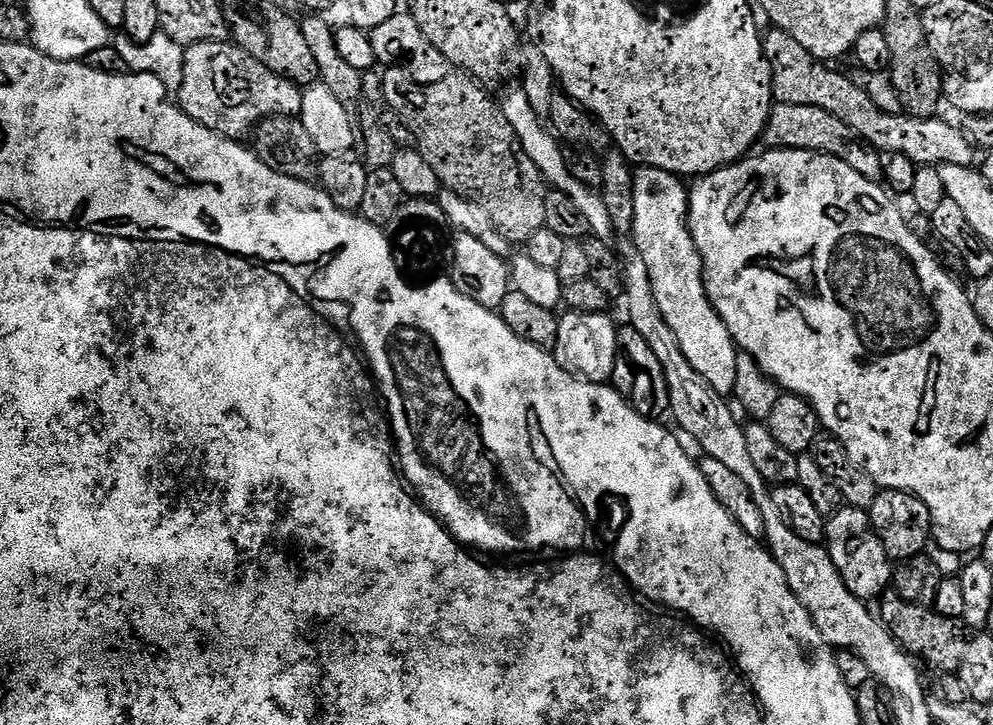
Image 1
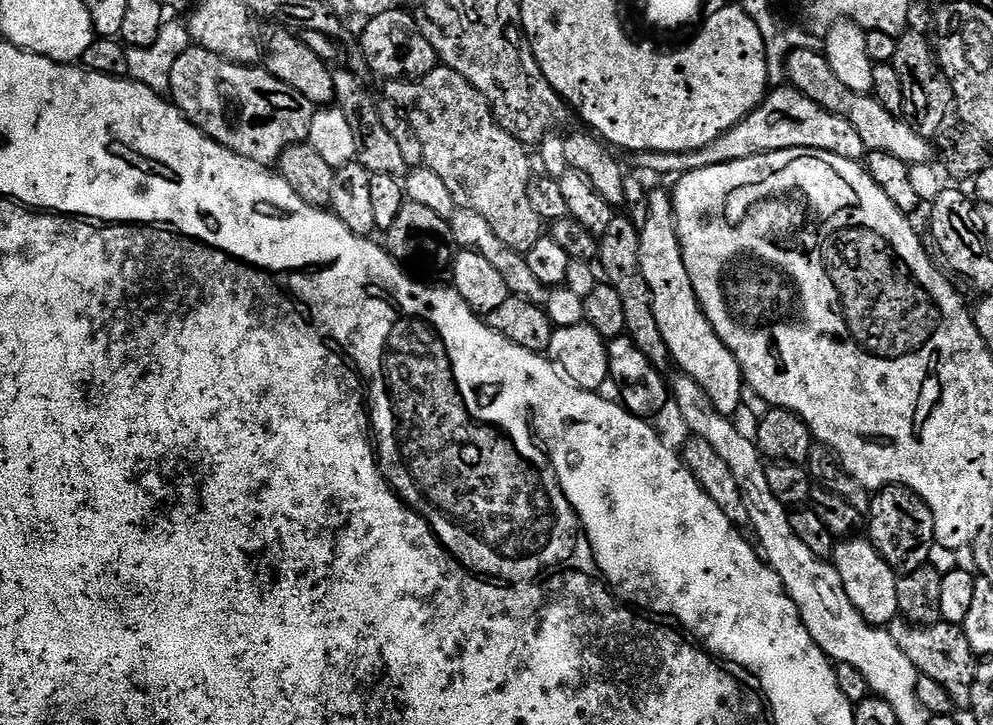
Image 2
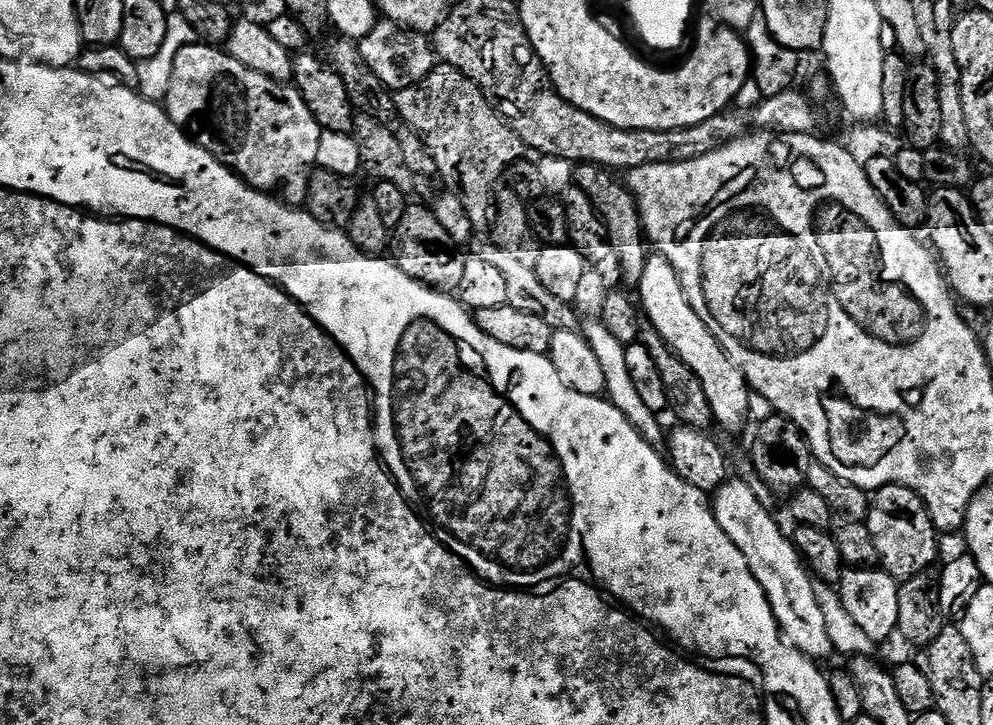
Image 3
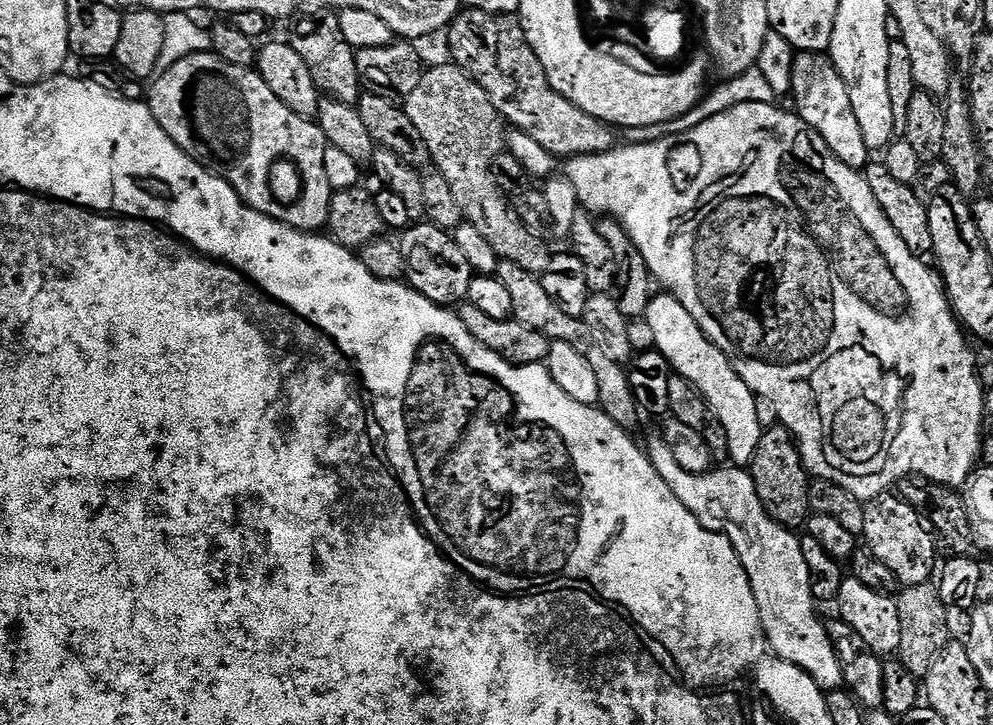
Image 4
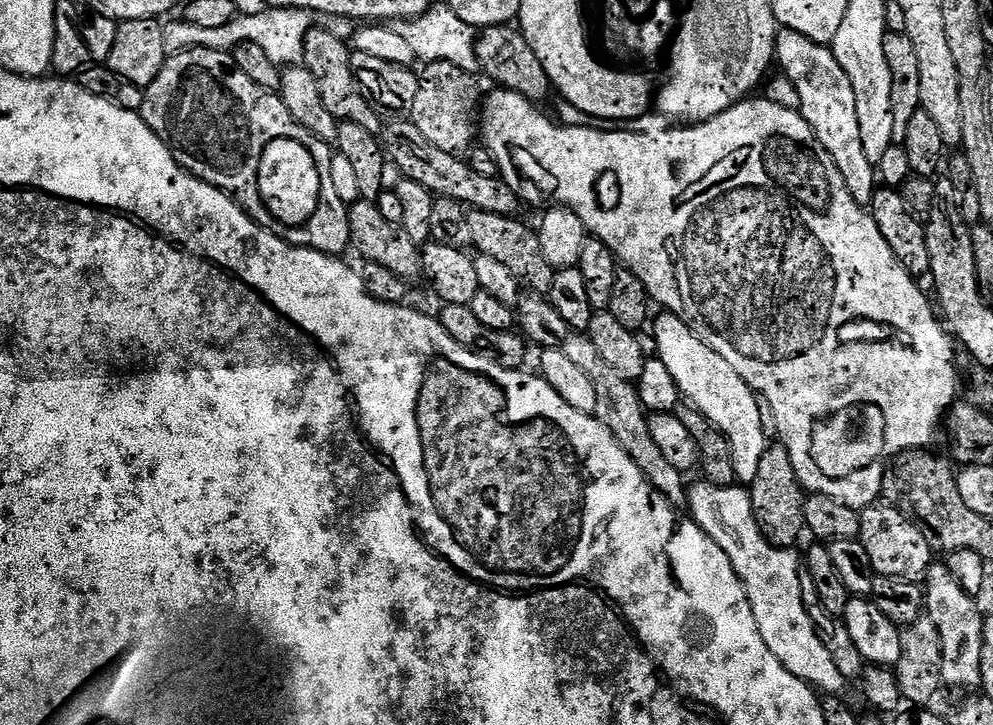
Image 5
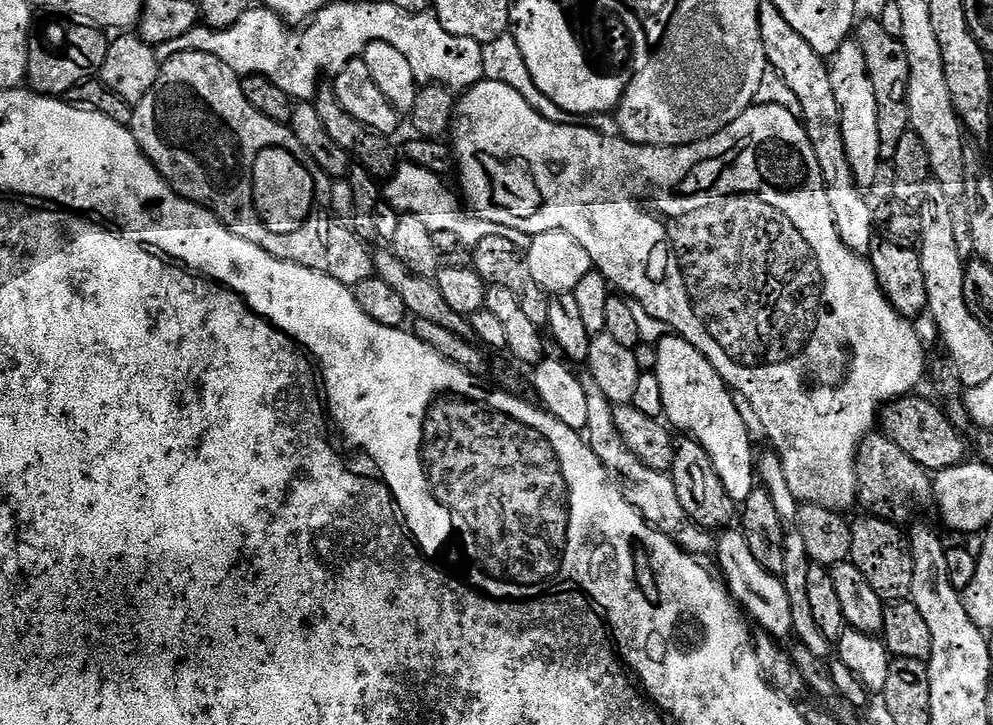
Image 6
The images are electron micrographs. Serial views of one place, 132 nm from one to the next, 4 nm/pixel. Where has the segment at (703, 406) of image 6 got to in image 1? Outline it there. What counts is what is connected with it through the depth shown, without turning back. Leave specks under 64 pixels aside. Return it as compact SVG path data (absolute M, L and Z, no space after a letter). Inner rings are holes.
M637 167L632 177L636 213L630 236L646 262L646 270L650 270L658 310L662 310L666 326L674 330L674 338L678 338L686 362L710 382L719 396L731 397L734 374L738 371L738 349L704 289L704 263L700 261L692 229L688 226L689 189L681 177L657 168Z

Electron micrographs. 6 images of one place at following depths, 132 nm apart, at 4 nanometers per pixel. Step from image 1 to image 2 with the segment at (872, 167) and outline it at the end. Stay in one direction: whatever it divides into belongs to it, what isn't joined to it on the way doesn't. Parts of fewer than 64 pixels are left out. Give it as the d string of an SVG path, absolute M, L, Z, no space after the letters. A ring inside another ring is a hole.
M791 86L773 87L754 111L742 118L726 134L722 134L714 142L702 146L697 152L637 152L634 160L644 172L657 172L660 176L679 178L687 172L702 170L710 166L722 166L726 162L738 162L742 158L754 158L758 154L777 152L778 150L826 150L830 154L838 154L838 158L863 161L866 149L862 142L862 134L850 126L846 118L838 114L830 114L818 102L806 98L798 89Z

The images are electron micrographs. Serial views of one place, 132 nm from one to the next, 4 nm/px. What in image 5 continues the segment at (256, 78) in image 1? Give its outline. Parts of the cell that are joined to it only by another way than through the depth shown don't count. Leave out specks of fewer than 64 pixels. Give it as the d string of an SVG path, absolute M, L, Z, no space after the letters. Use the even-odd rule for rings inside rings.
M188 46L185 49L185 52L183 49L175 56L169 56L158 78L154 78L149 88L143 89L144 101L138 105L138 111L146 126L162 138L176 161L193 176L211 177L212 164L216 164L220 172L227 168L245 168L248 171L245 176L236 172L232 180L236 184L245 180L249 186L256 183L257 160L271 140L292 139L301 143L318 164L320 201L307 222L300 227L285 227L282 235L290 244L325 252L328 256L343 257L343 252L349 251L352 243L349 205L344 204L334 190L330 175L333 145L322 142L310 134L310 130L296 123L275 91L258 86L258 82L238 72L235 55L219 48ZM212 148L216 148L216 152L212 152ZM228 148L232 148L233 156L228 153Z

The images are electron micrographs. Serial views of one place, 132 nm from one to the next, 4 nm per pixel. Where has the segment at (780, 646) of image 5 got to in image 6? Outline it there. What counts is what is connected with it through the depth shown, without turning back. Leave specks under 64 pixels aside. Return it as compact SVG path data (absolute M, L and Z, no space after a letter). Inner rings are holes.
M725 531L718 540L720 568L724 571L724 576L722 575L723 583L728 591L732 593L732 599L736 601L737 605L749 617L752 615L760 623L759 627L767 632L769 636L781 638L780 636L789 635L791 637L794 631L792 629L790 594L786 592L783 579L775 572L767 572L758 562L758 558L754 558L743 531L732 531Z

